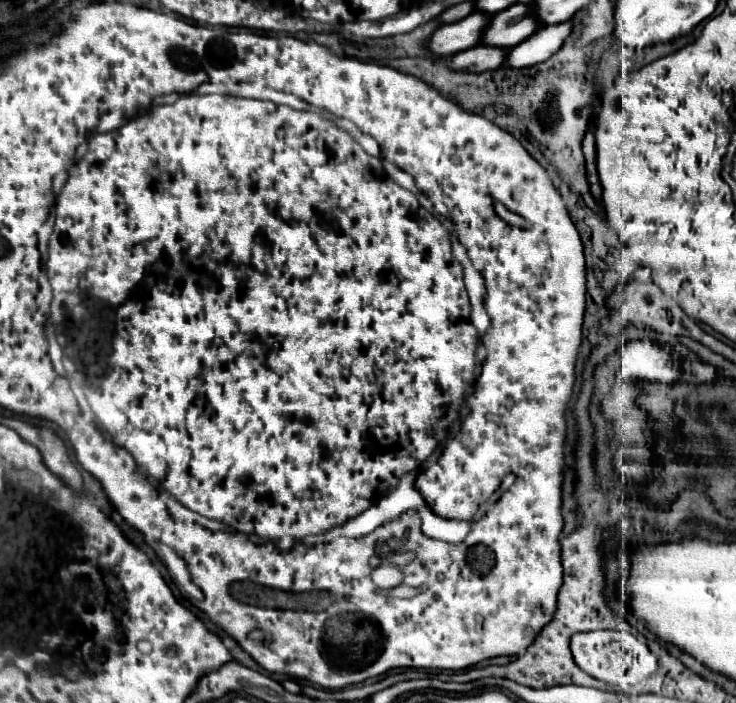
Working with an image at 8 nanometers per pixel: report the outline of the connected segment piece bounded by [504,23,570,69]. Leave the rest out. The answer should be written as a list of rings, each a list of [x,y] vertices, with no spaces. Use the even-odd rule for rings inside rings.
[[[570,23],[540,27],[532,37],[508,49],[508,59],[504,61],[504,65],[508,65],[510,69],[522,69],[546,61],[562,47],[568,35],[570,35]]]

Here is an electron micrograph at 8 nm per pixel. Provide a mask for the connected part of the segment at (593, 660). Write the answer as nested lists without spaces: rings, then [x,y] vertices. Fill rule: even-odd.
[[[604,629],[604,631],[588,631],[578,633],[572,637],[572,655],[576,665],[586,671],[588,675],[610,683],[610,685],[636,685],[648,677],[656,669],[660,669],[658,657],[648,649],[644,639],[634,637],[630,631],[616,631],[616,629]]]

